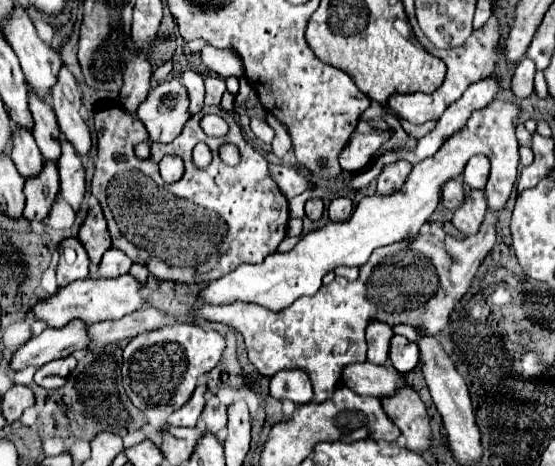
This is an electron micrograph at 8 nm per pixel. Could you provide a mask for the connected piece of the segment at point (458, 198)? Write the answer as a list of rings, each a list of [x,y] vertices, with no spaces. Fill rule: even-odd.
[[[449,179],[449,181],[441,187],[441,201],[439,201],[439,203],[441,203],[445,209],[451,209],[451,211],[453,211],[453,207],[457,207],[457,205],[463,201],[463,195],[465,195],[463,185],[461,185],[459,181]]]

